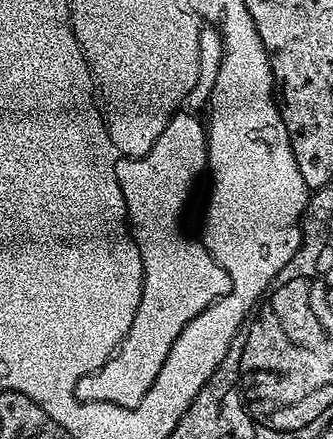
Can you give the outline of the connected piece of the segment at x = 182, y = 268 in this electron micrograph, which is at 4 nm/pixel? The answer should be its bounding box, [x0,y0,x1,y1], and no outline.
[74,110,230,408]

